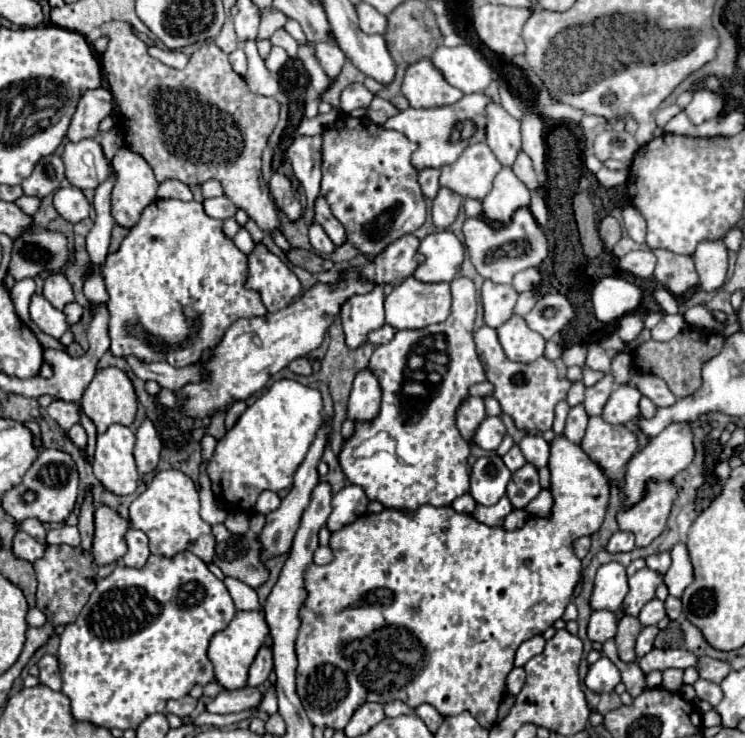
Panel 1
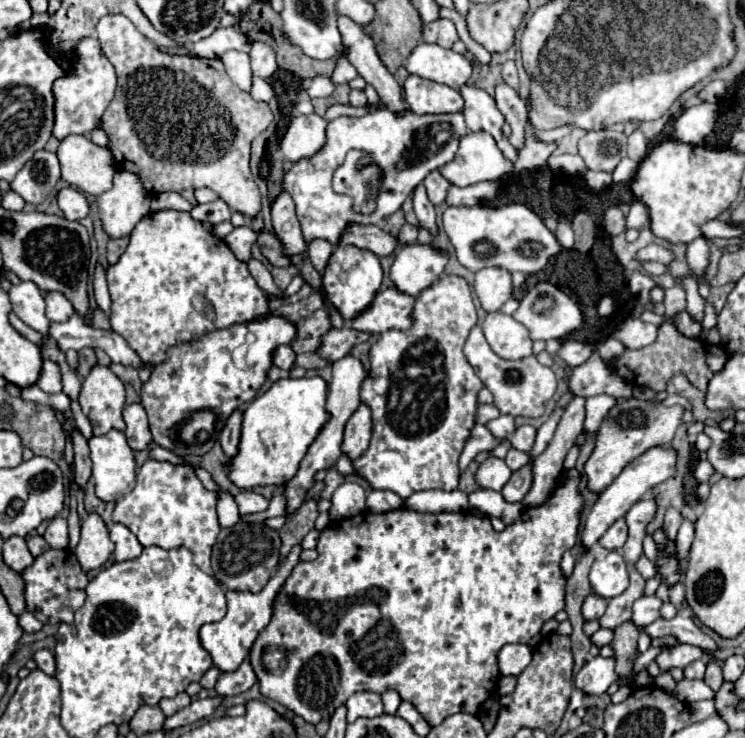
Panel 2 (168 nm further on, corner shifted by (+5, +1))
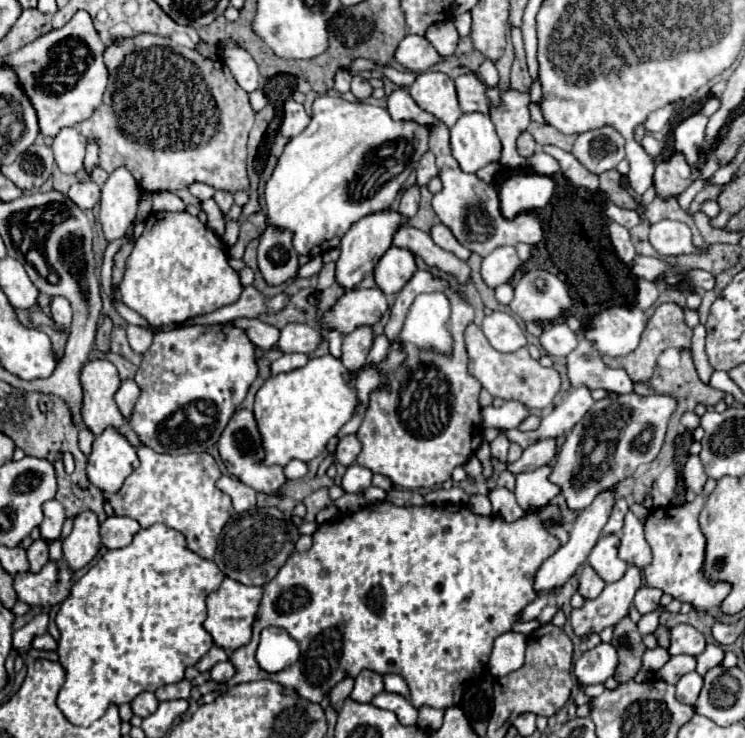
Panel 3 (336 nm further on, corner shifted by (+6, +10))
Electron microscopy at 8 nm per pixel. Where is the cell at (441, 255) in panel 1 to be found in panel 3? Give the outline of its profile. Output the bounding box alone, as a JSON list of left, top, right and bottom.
[375,246,415,294]

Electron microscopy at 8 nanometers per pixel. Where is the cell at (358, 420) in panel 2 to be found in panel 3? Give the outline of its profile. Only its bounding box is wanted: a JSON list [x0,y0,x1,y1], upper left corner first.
[335,434,361,466]

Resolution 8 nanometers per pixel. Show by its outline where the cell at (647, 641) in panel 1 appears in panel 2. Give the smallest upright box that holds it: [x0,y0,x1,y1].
[646,615,720,651]

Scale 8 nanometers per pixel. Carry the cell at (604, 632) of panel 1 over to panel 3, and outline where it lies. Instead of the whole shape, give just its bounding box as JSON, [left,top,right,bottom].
[579,568,605,600]

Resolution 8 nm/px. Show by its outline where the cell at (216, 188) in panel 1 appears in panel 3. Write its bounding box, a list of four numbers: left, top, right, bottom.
[189,184,215,200]

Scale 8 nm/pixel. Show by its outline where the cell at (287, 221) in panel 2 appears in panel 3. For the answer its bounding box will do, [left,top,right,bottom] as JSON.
[257,224,299,286]

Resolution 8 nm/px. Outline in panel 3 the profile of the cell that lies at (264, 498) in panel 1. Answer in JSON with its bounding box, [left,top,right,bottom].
[217,476,257,512]

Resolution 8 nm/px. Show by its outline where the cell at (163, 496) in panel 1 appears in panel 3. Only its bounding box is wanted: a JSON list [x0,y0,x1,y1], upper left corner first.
[109,446,231,560]

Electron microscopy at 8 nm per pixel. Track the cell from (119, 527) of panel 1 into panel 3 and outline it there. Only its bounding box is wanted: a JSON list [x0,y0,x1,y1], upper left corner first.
[63,510,101,570]

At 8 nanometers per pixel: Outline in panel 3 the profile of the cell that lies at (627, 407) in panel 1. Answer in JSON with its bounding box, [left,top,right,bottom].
[487,388,595,448]

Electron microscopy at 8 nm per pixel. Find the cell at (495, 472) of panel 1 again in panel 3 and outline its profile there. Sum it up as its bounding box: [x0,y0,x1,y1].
[491,436,509,462]

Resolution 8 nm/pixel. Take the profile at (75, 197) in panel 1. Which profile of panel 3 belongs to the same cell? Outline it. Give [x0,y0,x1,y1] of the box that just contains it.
[67,182,99,210]

